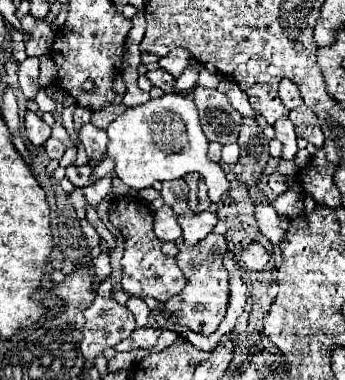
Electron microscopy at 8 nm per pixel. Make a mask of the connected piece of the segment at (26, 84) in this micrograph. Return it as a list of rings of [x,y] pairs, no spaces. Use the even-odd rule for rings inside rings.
[[[28,57],[26,61],[20,63],[18,81],[20,81],[20,89],[26,99],[34,99],[36,93],[42,89],[38,83],[38,75],[40,75],[40,59],[38,57]]]

